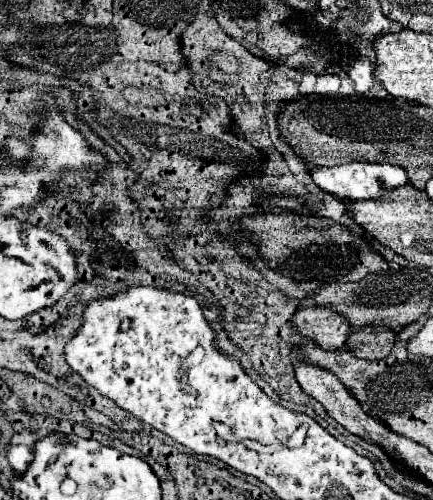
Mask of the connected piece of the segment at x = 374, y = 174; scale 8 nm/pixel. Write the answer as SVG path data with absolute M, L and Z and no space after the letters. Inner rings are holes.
M355 162L355 164L343 164L343 166L331 166L331 168L313 168L311 176L315 184L341 200L365 200L373 196L381 196L385 188L397 188L399 184L409 184L409 176L401 166L395 164L369 164L369 162Z

